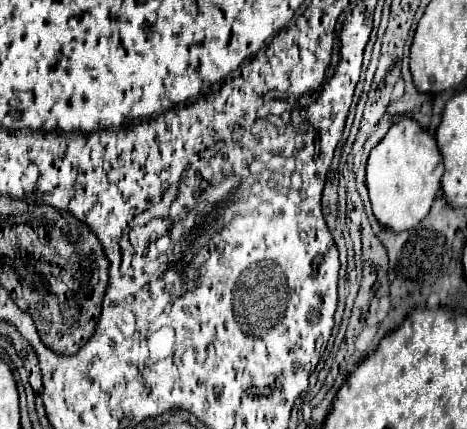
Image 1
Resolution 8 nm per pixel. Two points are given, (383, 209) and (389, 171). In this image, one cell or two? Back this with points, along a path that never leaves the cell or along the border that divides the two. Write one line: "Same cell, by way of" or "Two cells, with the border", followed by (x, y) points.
Same cell, by way of (389, 192)

